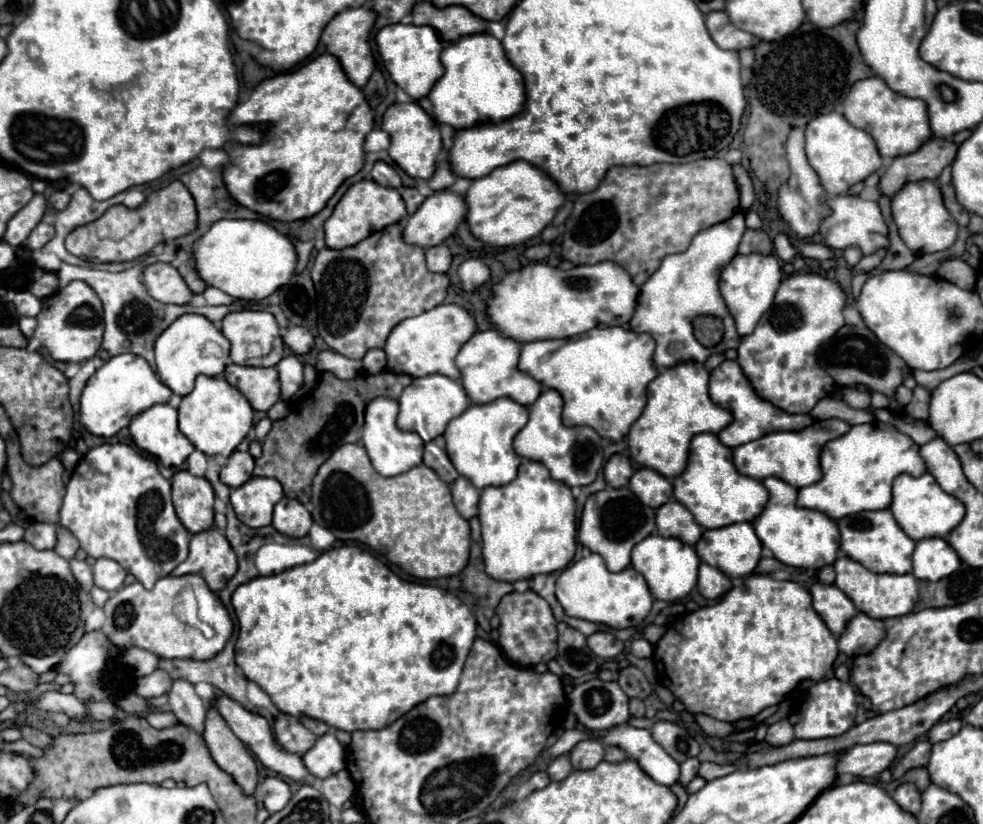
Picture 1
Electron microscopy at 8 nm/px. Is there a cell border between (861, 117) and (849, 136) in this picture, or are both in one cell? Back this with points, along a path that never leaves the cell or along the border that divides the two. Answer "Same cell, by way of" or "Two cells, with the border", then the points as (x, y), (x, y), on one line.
Two cells, with the border (841, 111), (852, 126), (865, 130), (865, 133), (872, 136), (873, 141), (876, 141), (880, 156), (885, 161)

